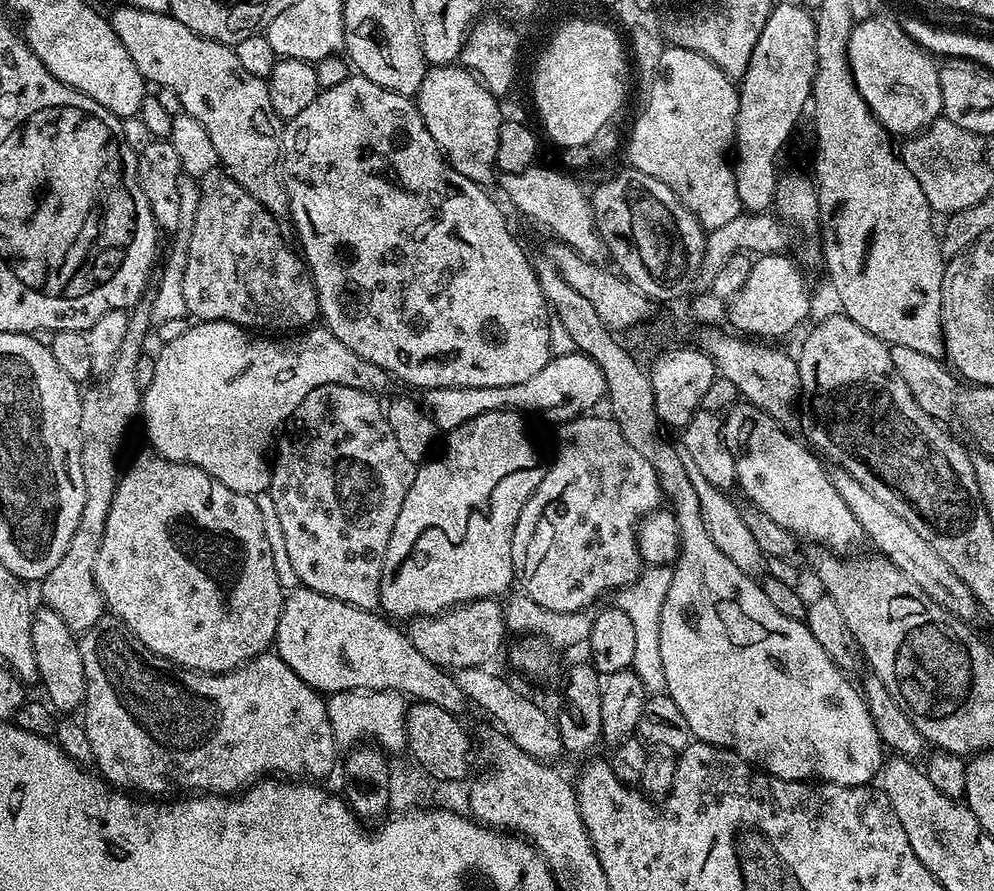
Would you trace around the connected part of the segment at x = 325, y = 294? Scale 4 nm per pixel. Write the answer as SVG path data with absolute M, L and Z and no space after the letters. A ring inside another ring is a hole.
M351 74L338 85L321 90L314 98L314 102L310 102L310 106L306 106L306 110L302 110L302 114L298 114L293 120L289 120L283 125L282 179L284 181L284 193L288 196L290 220L296 223L296 232L300 235L301 245L299 244L299 247L302 249L306 267L312 274L312 281L316 284L316 297L320 303L320 316L322 317L323 327L332 332L334 338L338 338L338 342L345 344L352 351L352 354L359 357L365 365L366 363L373 364L374 367L381 368L382 371L389 372L392 376L397 376L402 383L409 384L410 387L417 388L417 390L423 390L426 388L441 388L442 386L514 386L518 382L526 382L530 378L534 378L534 374L538 374L538 370L542 370L542 366L546 366L546 362L552 359L553 352L551 350L549 326L550 309L547 302L544 301L542 286L538 286L533 261L531 259L528 261L523 246L512 237L512 232L508 229L508 224L504 221L499 206L484 193L485 189L481 185L474 183L470 178L458 174L458 170L454 170L451 164L444 159L440 147L436 145L434 138L430 138L430 130L426 130L426 122L422 122L422 114L416 109L415 103L409 97L398 94L394 90L386 90L382 86L378 86L378 82L370 82L370 78L359 74Z

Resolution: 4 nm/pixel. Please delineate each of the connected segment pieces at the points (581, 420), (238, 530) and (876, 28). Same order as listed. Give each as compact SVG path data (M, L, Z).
M581 414L575 420L567 421L560 432L560 449L556 452L556 461L552 465L547 465L545 474L540 479L540 485L534 490L534 494L522 506L522 514L518 514L518 522L514 526L514 538L512 539L512 570L518 584L521 584L523 595L528 596L538 606L546 610L555 612L583 612L591 609L591 604L599 598L603 592L608 592L611 588L622 590L628 584L633 584L635 580L640 579L642 571L642 561L640 559L640 550L636 545L636 525L640 523L641 518L648 513L657 511L662 504L662 493L660 483L656 477L654 466L630 446L630 442L622 436L622 430L618 430L616 421L607 415L596 416L597 414Z
M155 450L147 451L129 468L127 465L116 481L114 502L110 502L102 546L94 562L96 584L104 595L105 605L110 609L111 615L118 617L144 643L149 653L184 668L193 668L195 672L233 672L240 665L273 647L286 595L286 589L278 582L278 574L274 571L274 554L270 554L270 542L266 542L266 534L262 530L262 514L258 514L258 506L253 497L238 490L230 490L230 486L222 486L222 482L218 482L198 466L168 460Z
M874 14L868 20L853 23L848 43L850 70L858 86L858 94L862 94L866 106L870 106L874 118L878 118L880 125L893 137L912 137L935 122L943 113L940 70L937 61L905 32L897 19L887 20L880 15Z

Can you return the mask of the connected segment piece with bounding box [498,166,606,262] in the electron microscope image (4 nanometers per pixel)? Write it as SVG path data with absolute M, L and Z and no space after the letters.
M533 166L521 172L500 172L501 190L522 215L537 220L546 231L553 232L559 243L570 246L587 260L599 261L599 256L606 252L606 245L596 230L596 219L592 217L592 206L586 192L580 189L578 181L552 168L540 167Z

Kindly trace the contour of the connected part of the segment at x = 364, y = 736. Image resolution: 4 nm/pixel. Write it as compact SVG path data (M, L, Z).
M371 690L333 692L327 697L327 702L330 726L334 730L334 738L341 749L351 749L361 742L375 742L384 750L389 750L388 748L403 749L407 745L408 735L404 729L406 700L400 692L374 692Z

